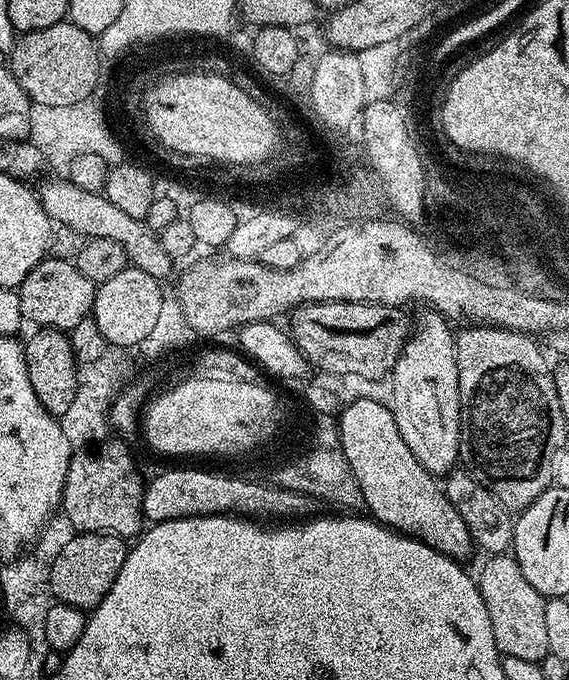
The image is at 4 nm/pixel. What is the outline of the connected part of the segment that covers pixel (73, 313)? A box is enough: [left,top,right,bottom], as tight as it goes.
[18,258,97,330]

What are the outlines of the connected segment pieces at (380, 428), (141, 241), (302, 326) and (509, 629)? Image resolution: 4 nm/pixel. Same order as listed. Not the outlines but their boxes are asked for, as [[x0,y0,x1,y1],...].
[[338,400,474,561],[37,180,174,281],[290,301,413,380],[478,554,550,661]]

